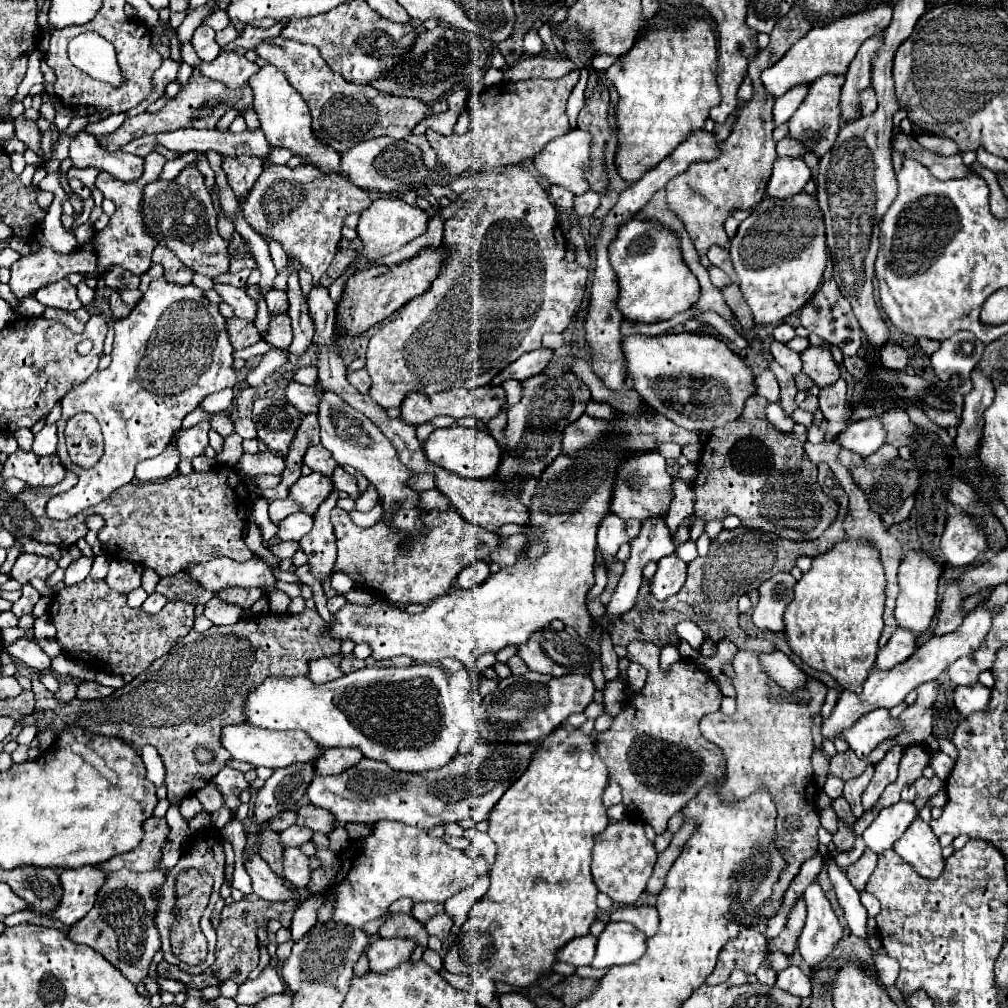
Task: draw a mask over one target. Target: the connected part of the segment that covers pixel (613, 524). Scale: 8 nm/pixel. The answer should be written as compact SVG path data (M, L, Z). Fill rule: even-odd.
M610 514L608 518L604 518L604 522L600 524L600 530L598 530L598 552L608 562L612 562L618 548L624 542L630 542L630 538L628 538L628 534L624 530L624 520L618 518L616 514Z

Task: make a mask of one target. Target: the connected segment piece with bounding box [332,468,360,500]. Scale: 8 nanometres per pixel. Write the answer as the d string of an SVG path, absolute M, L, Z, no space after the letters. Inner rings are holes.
M336 468L334 474L332 474L332 482L338 490L346 492L352 500L356 500L360 496L360 490L358 490L358 484L356 484L356 478L348 472L344 472L342 468Z

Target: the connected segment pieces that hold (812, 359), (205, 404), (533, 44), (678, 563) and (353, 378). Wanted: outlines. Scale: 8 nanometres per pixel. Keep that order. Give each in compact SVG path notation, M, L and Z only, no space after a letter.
M810 346L800 356L802 356L802 364L804 364L802 372L812 378L816 388L826 388L826 386L832 386L838 382L840 368L832 360L832 354L828 348Z
M226 388L226 390L220 390L220 392L210 394L208 398L204 398L204 400L200 402L200 408L206 410L208 414L220 414L220 412L224 412L226 408L230 408L232 398L234 398L232 388Z
M528 30L526 36L524 36L524 54L526 56L536 56L536 54L542 54L544 50L544 44L538 36L536 30Z
M670 554L658 562L658 570L652 578L652 594L658 600L674 596L686 582L686 562L676 554Z
M362 368L362 370L358 370L358 372L350 372L348 370L348 380L356 386L356 390L360 392L360 394L368 394L368 390L370 390L370 386L372 386L372 378L368 376L368 372Z

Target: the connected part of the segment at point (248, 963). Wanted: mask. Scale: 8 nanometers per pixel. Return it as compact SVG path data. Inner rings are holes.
M244 896L244 900L234 902L232 906L226 906L222 910L222 924L218 926L216 934L218 934L218 952L216 952L216 962L214 966L210 966L204 974L200 976L190 976L186 972L180 972L178 966L172 966L168 962L160 962L158 964L158 974L162 978L170 978L170 980L178 980L190 988L206 988L212 984L218 984L226 978L232 978L234 982L242 984L246 982L248 974L258 966L258 938L256 938L256 928L262 924L268 924L268 920L280 920L284 928L290 928L292 916L294 916L294 906L296 902L268 902L262 900L258 896Z

